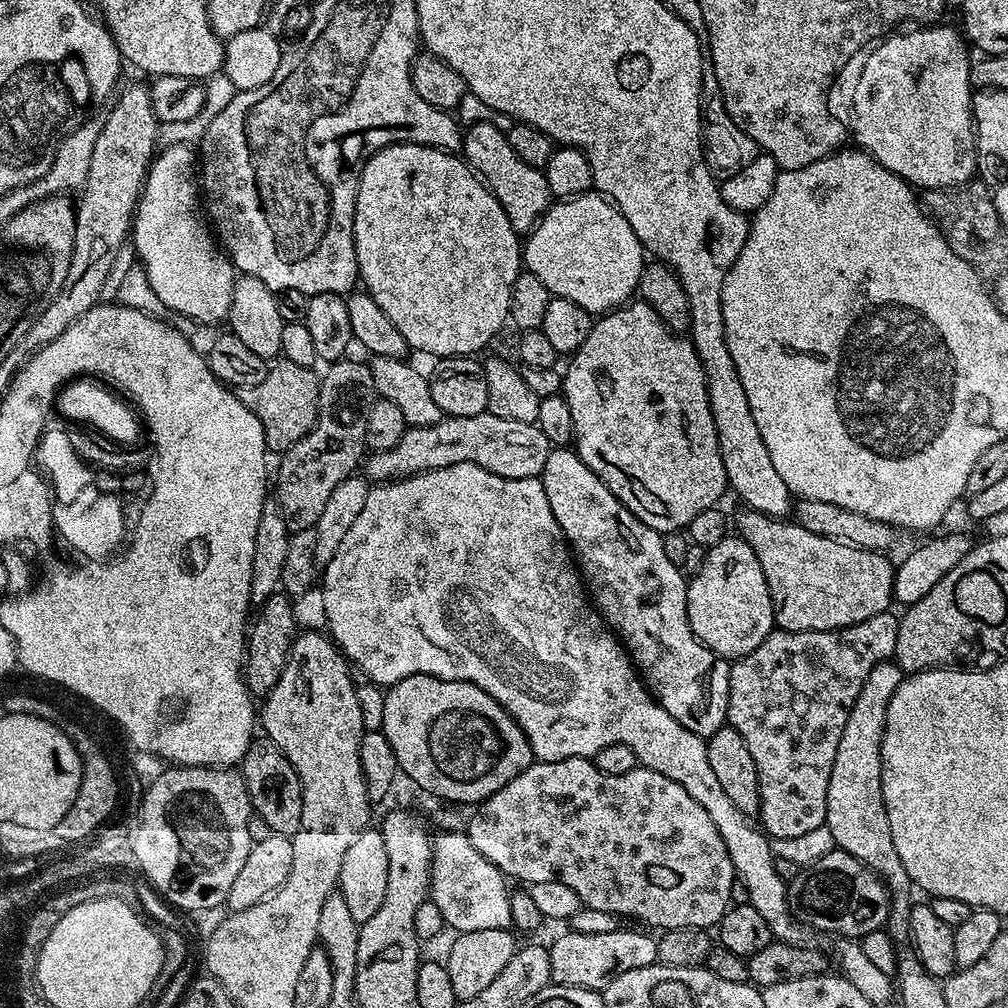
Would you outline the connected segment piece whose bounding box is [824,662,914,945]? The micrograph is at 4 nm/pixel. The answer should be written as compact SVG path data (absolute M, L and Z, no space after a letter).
M885 662L874 666L866 682L862 682L862 690L858 690L858 698L854 698L854 706L850 706L850 718L846 718L846 730L842 730L842 739L838 742L838 754L834 754L834 766L830 770L830 786L826 790L825 825L834 834L836 848L841 852L858 858L858 862L873 872L884 883L888 890L888 918L886 932L889 932L898 943L907 945L910 937L910 914L914 903L914 885L910 874L906 874L906 866L902 866L902 858L898 858L898 849L894 847L894 838L890 838L890 818L886 818L886 802L882 798L882 738L886 726L886 706L890 706L890 698L894 698L894 690L905 678L906 673L895 662Z

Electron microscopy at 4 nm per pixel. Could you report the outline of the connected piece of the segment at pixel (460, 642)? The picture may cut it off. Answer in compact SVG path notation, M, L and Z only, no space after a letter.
M455 464L369 487L366 503L362 505L362 514L354 518L354 526L350 526L346 538L342 538L342 546L338 546L334 558L323 569L322 589L325 594L326 628L331 639L345 657L357 669L360 667L374 683L391 686L414 674L437 676L440 680L469 680L474 686L486 690L486 694L490 694L494 702L501 704L516 719L530 742L533 757L540 762L558 762L575 756L592 758L598 750L602 750L602 746L630 746L643 767L658 774L666 774L666 778L678 782L678 786L682 786L682 790L686 790L686 794L690 794L690 798L694 798L694 802L698 802L698 806L702 806L702 810L710 814L714 826L718 826L718 834L722 834L722 842L726 842L726 854L730 854L736 880L746 886L747 893L750 894L749 903L754 906L754 910L758 910L758 914L762 914L762 918L766 918L766 926L770 926L773 937L781 944L797 946L807 941L804 939L810 935L809 929L792 918L786 880L785 877L780 877L780 872L776 869L778 860L771 852L771 839L749 816L742 814L742 810L738 810L738 806L734 806L734 802L726 795L726 790L718 786L718 777L710 766L710 758L706 758L705 737L674 722L674 718L666 714L661 704L652 699L652 694L640 679L627 648L620 643L615 631L605 624L604 617L594 607L568 539L564 537L562 526L558 526L558 518L554 518L554 510L550 510L550 502L546 499L546 490L540 479L534 476L502 478L477 464Z

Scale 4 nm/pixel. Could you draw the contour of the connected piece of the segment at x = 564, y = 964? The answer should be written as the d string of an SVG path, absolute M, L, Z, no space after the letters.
M617 926L610 934L578 934L564 930L553 944L547 945L552 983L602 990L610 982L614 982L614 978L630 970L642 970L646 966L657 963L657 937L647 931L644 932L635 932L634 929L624 926Z

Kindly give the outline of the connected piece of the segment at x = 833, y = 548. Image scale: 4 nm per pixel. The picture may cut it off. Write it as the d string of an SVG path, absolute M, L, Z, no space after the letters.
M744 510L734 520L734 528L740 539L749 544L754 554L758 554L758 562L762 562L762 574L766 574L766 586L772 599L774 624L781 632L833 632L866 622L866 618L874 618L874 614L882 614L893 607L896 570L885 553L846 546L842 542L810 534L810 530L791 519L751 510Z

